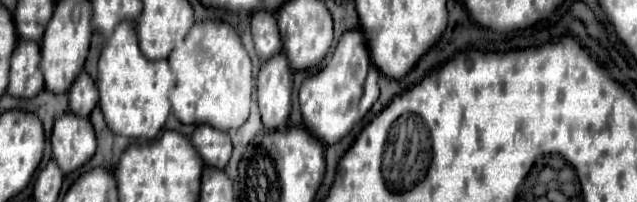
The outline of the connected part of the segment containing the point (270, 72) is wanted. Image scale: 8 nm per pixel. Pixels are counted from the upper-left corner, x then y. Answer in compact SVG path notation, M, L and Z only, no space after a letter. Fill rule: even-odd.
M283 53L261 65L257 77L257 103L265 131L281 131L287 127L291 113L291 67Z

